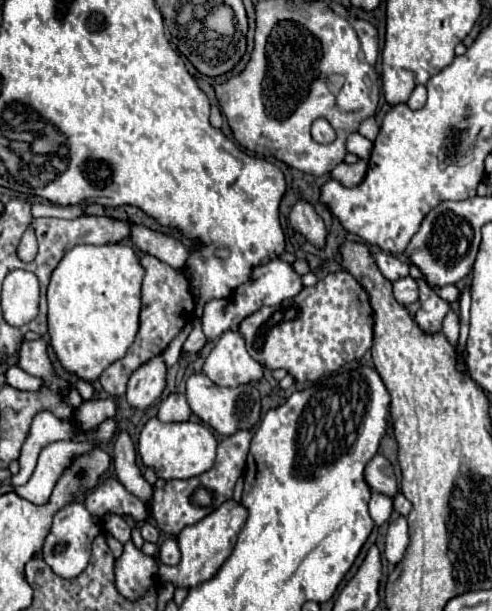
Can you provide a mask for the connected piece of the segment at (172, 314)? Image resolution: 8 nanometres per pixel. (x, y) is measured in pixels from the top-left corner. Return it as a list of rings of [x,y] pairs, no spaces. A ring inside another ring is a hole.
[[[143,255],[141,267],[145,269],[145,279],[141,289],[141,327],[137,333],[139,339],[135,339],[135,343],[129,347],[123,359],[115,361],[99,377],[99,383],[103,385],[103,389],[113,397],[125,395],[129,375],[137,367],[147,363],[151,357],[163,353],[163,349],[185,327],[185,323],[193,319],[193,311],[195,311],[195,301],[193,301],[193,295],[189,293],[189,281],[183,271],[175,271],[173,267],[165,265],[153,255]]]

